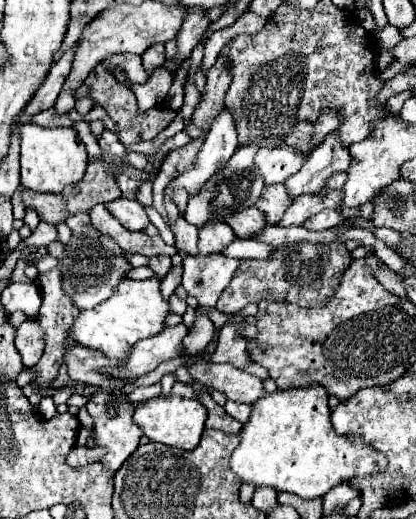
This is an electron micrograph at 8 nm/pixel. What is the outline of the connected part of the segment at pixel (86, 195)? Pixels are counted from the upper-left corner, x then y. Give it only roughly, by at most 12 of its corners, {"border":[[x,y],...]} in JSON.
{"border":[[90,162],[60,194],[22,190],[40,220],[58,224],[118,196],[114,164]]}

